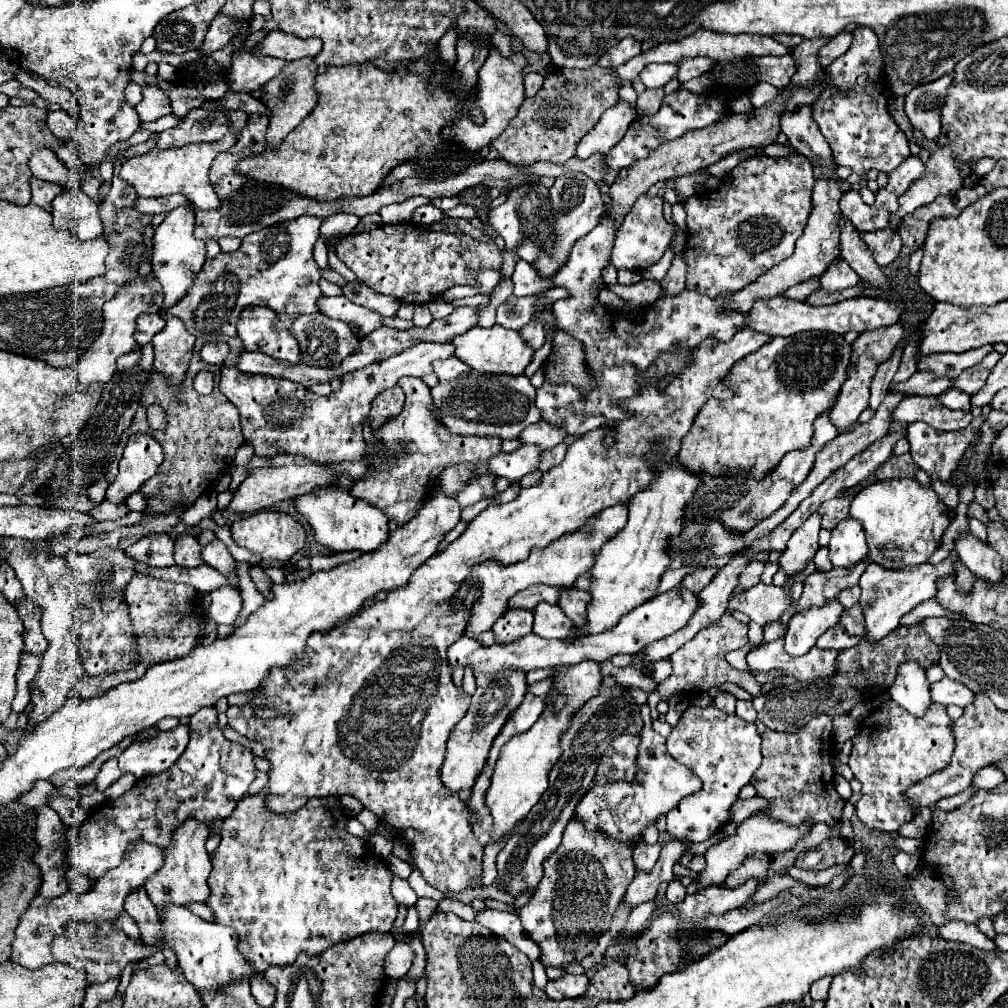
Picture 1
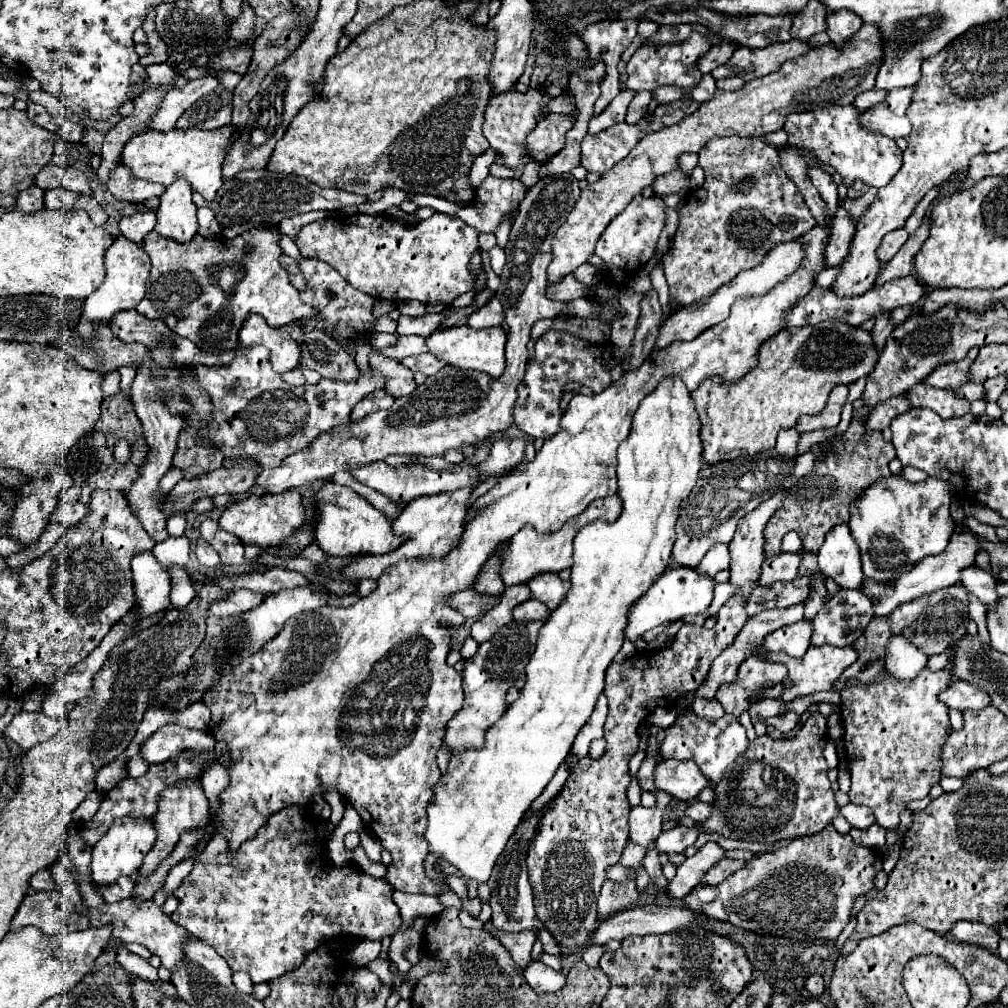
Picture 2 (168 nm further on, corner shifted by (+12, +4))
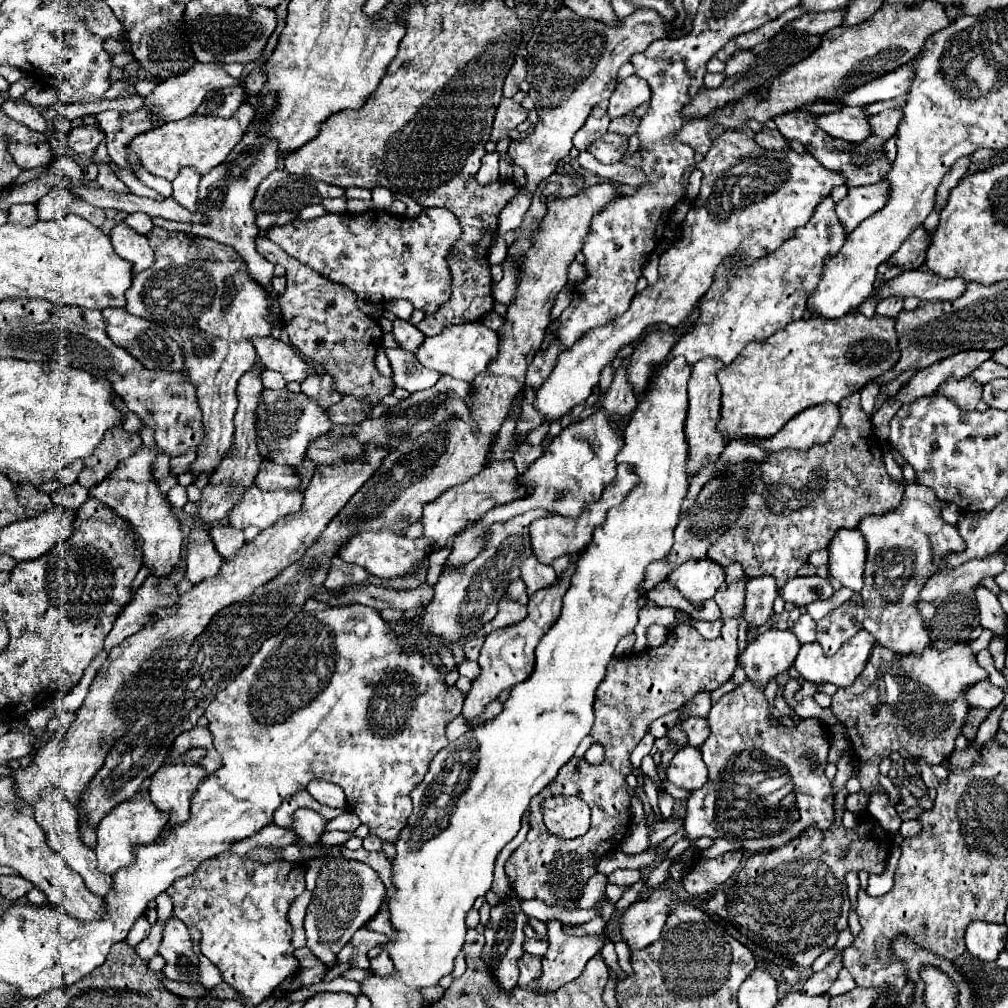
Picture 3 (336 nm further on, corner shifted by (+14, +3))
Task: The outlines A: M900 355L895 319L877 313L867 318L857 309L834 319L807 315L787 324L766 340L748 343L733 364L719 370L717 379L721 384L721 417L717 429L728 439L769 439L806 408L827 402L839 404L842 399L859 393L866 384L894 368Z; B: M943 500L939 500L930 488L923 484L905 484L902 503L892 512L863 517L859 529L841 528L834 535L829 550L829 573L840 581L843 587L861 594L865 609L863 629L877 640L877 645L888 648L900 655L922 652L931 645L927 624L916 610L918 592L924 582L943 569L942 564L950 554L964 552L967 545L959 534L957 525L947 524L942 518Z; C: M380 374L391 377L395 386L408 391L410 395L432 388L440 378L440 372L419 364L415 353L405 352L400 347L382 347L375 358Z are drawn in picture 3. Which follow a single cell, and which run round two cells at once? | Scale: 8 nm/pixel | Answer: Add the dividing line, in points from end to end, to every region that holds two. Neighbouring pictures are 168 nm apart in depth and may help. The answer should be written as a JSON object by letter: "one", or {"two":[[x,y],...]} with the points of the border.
{"A":"one","B":{"two":[[859,529],[865,541],[866,556],[863,586],[858,592]]},"C":{"two":[[382,349],[391,367],[391,376]]}}

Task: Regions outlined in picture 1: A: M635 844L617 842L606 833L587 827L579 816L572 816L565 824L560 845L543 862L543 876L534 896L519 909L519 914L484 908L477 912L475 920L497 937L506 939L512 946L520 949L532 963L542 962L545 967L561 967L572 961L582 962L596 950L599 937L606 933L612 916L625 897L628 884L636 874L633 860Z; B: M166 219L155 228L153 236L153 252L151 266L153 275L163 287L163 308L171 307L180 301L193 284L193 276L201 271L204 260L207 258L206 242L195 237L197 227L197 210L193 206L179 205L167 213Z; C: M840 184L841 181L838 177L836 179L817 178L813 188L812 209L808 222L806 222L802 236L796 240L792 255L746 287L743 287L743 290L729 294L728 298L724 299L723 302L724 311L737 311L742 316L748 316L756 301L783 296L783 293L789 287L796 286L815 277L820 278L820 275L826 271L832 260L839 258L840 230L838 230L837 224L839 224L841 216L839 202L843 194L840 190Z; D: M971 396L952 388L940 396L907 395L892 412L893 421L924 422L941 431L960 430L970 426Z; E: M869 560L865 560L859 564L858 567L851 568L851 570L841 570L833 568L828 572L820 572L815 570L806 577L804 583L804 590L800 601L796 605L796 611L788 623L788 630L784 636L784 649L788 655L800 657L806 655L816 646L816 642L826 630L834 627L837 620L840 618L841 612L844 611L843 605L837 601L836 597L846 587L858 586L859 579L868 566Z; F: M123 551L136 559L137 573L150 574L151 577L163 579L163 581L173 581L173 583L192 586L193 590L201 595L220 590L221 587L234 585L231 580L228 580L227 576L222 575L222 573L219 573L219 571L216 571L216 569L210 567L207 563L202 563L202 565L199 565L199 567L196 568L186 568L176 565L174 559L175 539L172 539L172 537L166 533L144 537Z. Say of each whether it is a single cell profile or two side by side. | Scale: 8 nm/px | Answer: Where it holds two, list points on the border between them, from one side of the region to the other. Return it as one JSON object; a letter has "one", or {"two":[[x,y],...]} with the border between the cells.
{"A":{"two":[[519,914],[518,916],[524,930],[541,951],[538,961]]},"B":"one","C":"one","D":{"two":[[938,396],[949,408],[969,412]]},"E":{"two":[[835,599],[823,606],[815,606],[812,609],[795,613]]},"F":{"two":[[137,562],[150,567],[164,567],[175,564]]}}

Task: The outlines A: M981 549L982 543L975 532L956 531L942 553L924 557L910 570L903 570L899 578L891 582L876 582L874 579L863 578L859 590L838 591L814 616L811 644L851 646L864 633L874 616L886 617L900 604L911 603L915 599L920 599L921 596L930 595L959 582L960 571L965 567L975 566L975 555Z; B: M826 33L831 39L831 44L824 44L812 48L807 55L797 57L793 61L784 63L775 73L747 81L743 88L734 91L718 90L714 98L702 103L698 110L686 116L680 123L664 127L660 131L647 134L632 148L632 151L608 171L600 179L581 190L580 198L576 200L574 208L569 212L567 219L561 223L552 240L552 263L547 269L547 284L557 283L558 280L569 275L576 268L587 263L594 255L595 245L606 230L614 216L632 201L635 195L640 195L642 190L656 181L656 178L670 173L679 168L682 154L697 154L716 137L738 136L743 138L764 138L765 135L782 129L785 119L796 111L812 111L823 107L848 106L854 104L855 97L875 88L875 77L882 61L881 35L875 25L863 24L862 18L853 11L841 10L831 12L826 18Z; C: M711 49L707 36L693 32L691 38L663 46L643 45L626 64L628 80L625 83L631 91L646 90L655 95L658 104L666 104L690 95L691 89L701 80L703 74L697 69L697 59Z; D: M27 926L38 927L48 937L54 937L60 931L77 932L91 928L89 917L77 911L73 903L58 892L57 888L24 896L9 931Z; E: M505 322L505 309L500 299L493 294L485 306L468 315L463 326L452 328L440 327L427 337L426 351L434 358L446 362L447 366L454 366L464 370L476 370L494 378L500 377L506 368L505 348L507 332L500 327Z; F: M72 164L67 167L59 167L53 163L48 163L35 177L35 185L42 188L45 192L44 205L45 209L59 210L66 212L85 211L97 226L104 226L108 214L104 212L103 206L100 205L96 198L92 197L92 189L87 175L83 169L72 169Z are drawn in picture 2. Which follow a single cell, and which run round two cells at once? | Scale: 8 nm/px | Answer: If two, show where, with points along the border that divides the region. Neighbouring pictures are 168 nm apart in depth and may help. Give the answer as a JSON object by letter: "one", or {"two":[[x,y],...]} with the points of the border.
{"A":{"two":[[858,590],[870,600],[874,615]]},"B":{"two":[[863,24],[842,48],[837,48],[831,44]]},"C":{"two":[[650,92],[662,84],[673,84],[680,86],[684,90],[685,95]]},"D":"one","E":{"two":[[464,325],[473,327],[499,326]]},"F":{"two":[[45,192],[48,188],[62,187],[77,193],[90,195]]}}

